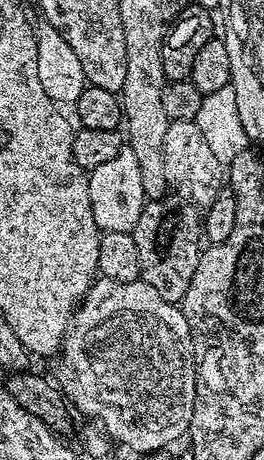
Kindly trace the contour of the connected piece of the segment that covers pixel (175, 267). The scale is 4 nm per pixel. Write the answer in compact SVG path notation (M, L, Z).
M168 195L158 201L147 201L133 230L137 255L141 258L140 278L149 283L166 301L182 302L189 291L189 279L197 271L201 252L201 213L185 197Z

